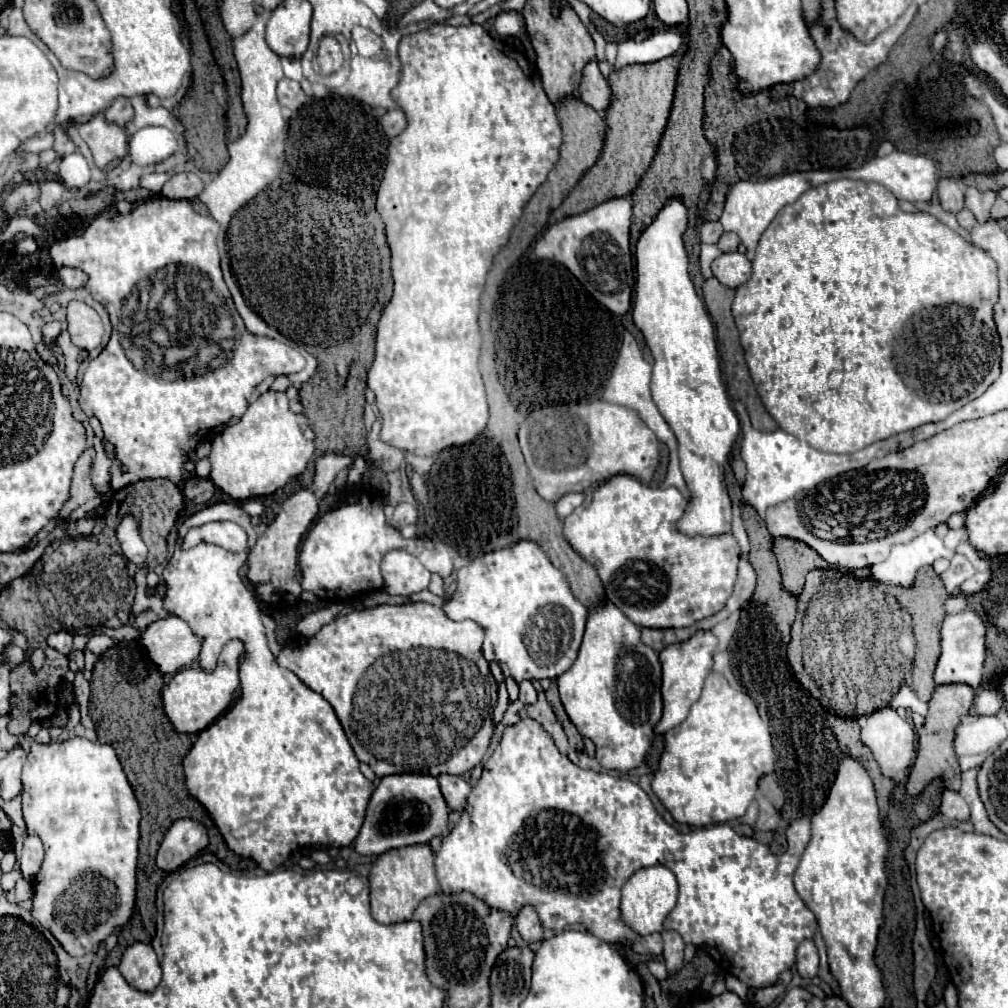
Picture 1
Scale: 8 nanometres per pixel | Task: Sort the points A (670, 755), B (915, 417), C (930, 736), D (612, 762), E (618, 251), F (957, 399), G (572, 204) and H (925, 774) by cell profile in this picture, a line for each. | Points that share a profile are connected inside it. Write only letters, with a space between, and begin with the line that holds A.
A
B F
C H
D
E
G

